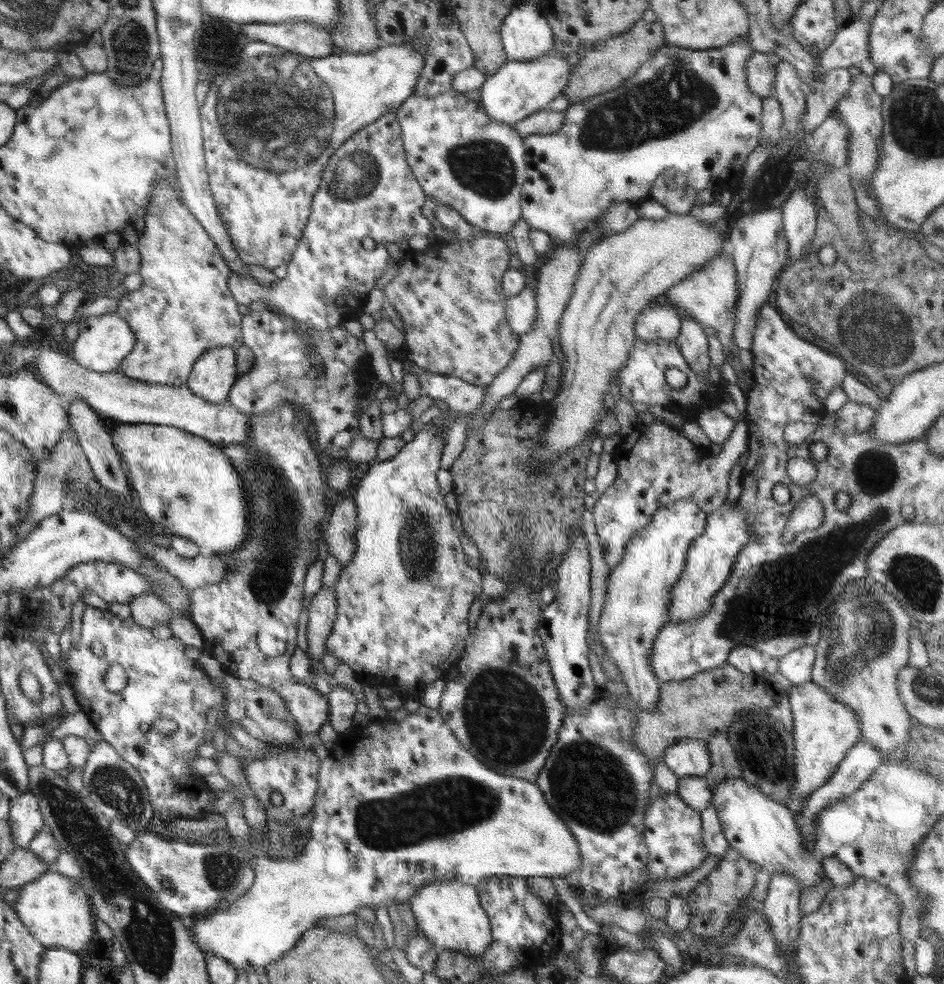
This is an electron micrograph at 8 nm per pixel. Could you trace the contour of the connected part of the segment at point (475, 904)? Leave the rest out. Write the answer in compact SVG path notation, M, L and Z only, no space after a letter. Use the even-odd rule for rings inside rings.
M442 880L430 882L416 890L409 902L419 930L436 948L454 950L466 956L480 959L492 942L491 925L480 901L474 885L464 884L460 880Z

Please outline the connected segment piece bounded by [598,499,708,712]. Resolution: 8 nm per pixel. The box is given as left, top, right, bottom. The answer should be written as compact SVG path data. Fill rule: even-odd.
M692 499L670 502L652 515L652 521L646 527L636 530L628 541L622 560L610 571L608 576L606 601L599 619L598 633L605 646L605 651L618 665L623 682L630 692L630 697L646 712L656 710L660 700L660 689L656 676L652 674L652 666L648 662L648 653L654 643L658 631L666 625L666 613L670 605L670 590L682 574L686 562L688 547L694 538L698 538L706 528L708 513L695 506Z

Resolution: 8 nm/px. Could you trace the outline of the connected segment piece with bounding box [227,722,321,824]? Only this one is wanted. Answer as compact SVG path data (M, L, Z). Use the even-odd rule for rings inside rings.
M231 723L230 732L227 736L232 736L238 744L241 744L255 755L255 759L244 758L242 770L248 780L250 789L254 791L256 798L264 805L266 815L272 820L278 820L283 824L289 824L294 820L299 820L302 816L307 815L313 808L314 796L317 792L317 775L321 765L316 753L304 748L298 750L270 750L266 743L250 736L246 730L240 728L240 724ZM272 792L281 793L284 796L282 806L273 806L270 802Z

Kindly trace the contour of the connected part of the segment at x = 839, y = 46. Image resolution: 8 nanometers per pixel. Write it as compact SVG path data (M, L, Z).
M852 20L848 25L841 26L820 57L816 74L820 80L826 72L835 68L857 66L861 72L872 77L876 72L870 52L868 52L868 33L870 33L870 20Z

